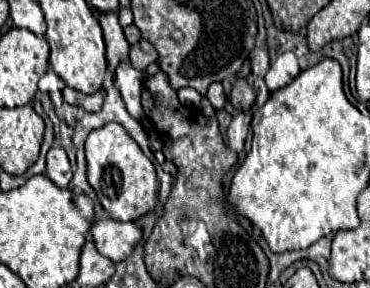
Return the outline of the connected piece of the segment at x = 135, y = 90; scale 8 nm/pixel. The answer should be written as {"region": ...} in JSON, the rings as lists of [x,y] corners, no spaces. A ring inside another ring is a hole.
{"region":[[[130,61],[118,63],[118,67],[116,67],[116,87],[122,93],[122,99],[126,103],[128,113],[138,121],[144,119],[144,111],[142,111],[142,105],[140,105],[142,79],[144,79],[144,73],[134,69],[130,65]]]}

